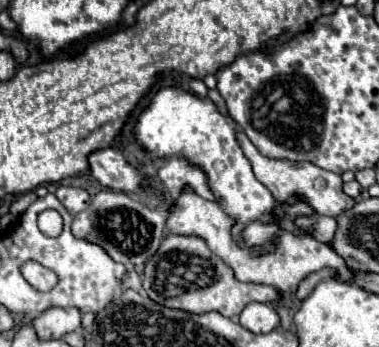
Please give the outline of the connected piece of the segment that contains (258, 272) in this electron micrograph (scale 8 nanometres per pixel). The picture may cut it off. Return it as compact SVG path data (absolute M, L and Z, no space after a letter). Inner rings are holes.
M181 191L179 197L173 201L173 205L169 207L169 217L167 217L167 229L173 235L195 235L205 239L205 243L209 245L209 249L221 259L225 261L225 265L229 265L233 269L235 279L239 281L251 281L251 283L263 283L263 285L271 285L275 289L279 289L281 293L295 293L299 283L315 273L321 271L325 267L335 269L337 281L351 281L355 279L355 271L347 267L347 263L329 247L319 243L317 239L313 239L311 235L293 235L287 231L277 229L275 225L265 225L265 223L251 223L245 231L243 231L243 239L247 247L239 247L231 235L229 235L229 227L233 225L233 219L229 219L221 207L217 207L215 201L207 201L203 197L199 197L195 191ZM271 239L277 239L277 249L273 253L265 253L259 257L251 255L251 247L253 245L261 245L267 243Z

